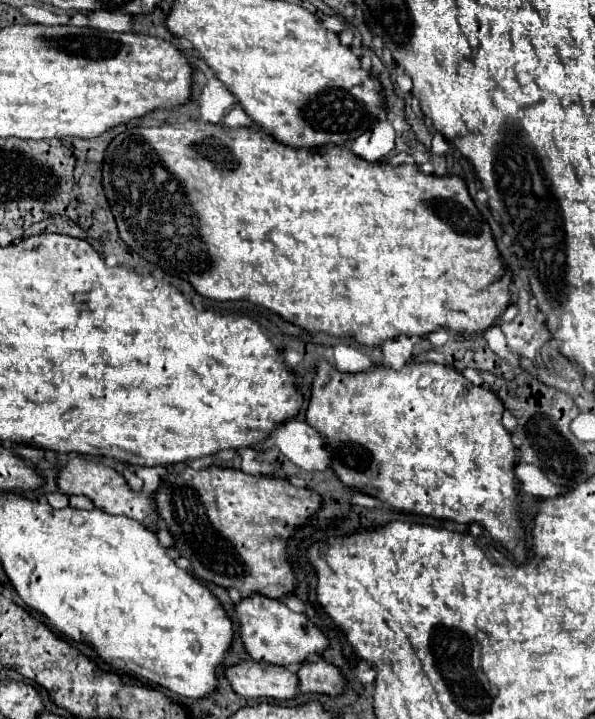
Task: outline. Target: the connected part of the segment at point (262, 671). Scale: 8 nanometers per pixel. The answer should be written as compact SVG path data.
M240 660L224 672L234 692L242 698L276 698L290 700L296 694L298 678L286 666L260 664L254 660Z

